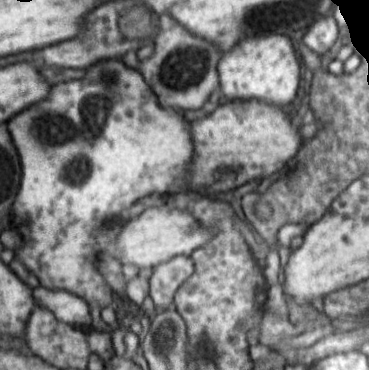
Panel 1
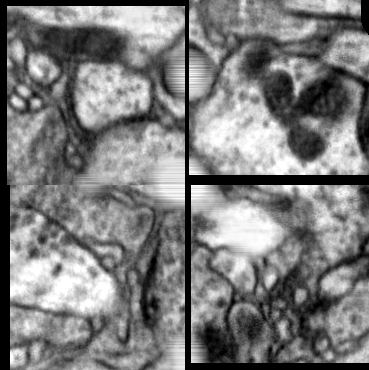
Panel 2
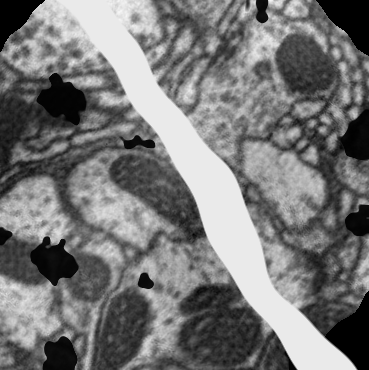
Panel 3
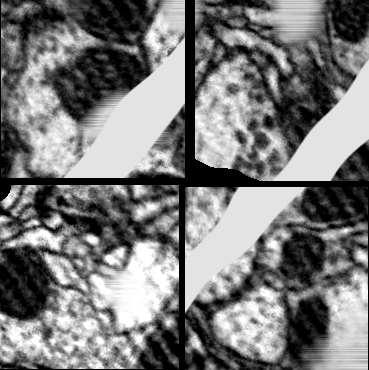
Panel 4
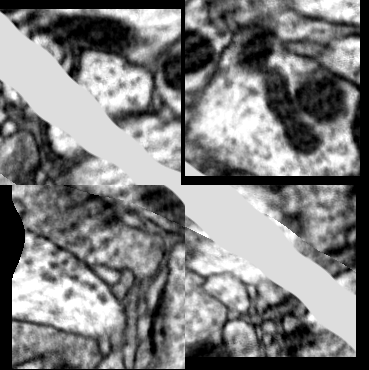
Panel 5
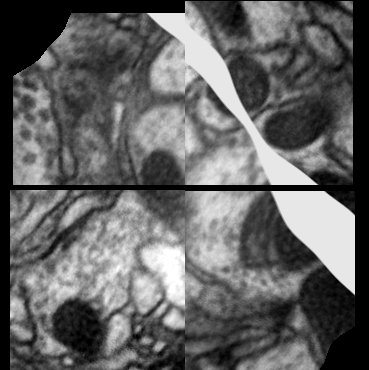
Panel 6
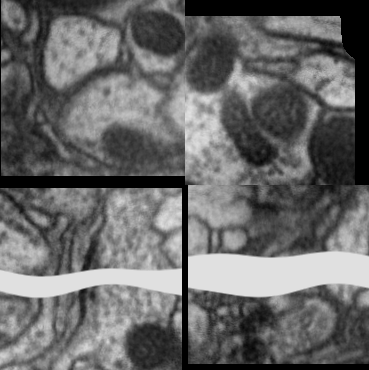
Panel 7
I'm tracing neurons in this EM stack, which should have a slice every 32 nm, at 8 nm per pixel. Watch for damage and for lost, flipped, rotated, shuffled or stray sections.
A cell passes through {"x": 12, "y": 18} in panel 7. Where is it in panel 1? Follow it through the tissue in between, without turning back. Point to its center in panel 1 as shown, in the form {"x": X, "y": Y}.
{"x": 321, "y": 35}

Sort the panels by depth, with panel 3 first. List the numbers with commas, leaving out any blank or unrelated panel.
3, 4, 6, 7, 5, 2, 1

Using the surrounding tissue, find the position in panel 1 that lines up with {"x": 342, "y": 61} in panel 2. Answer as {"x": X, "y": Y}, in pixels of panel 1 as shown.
{"x": 25, "y": 96}

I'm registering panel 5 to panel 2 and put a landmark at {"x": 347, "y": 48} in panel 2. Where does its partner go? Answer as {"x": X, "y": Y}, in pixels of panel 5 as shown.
{"x": 340, "y": 53}

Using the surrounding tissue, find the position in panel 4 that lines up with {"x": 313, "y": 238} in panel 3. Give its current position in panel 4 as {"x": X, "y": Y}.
{"x": 9, "y": 35}

